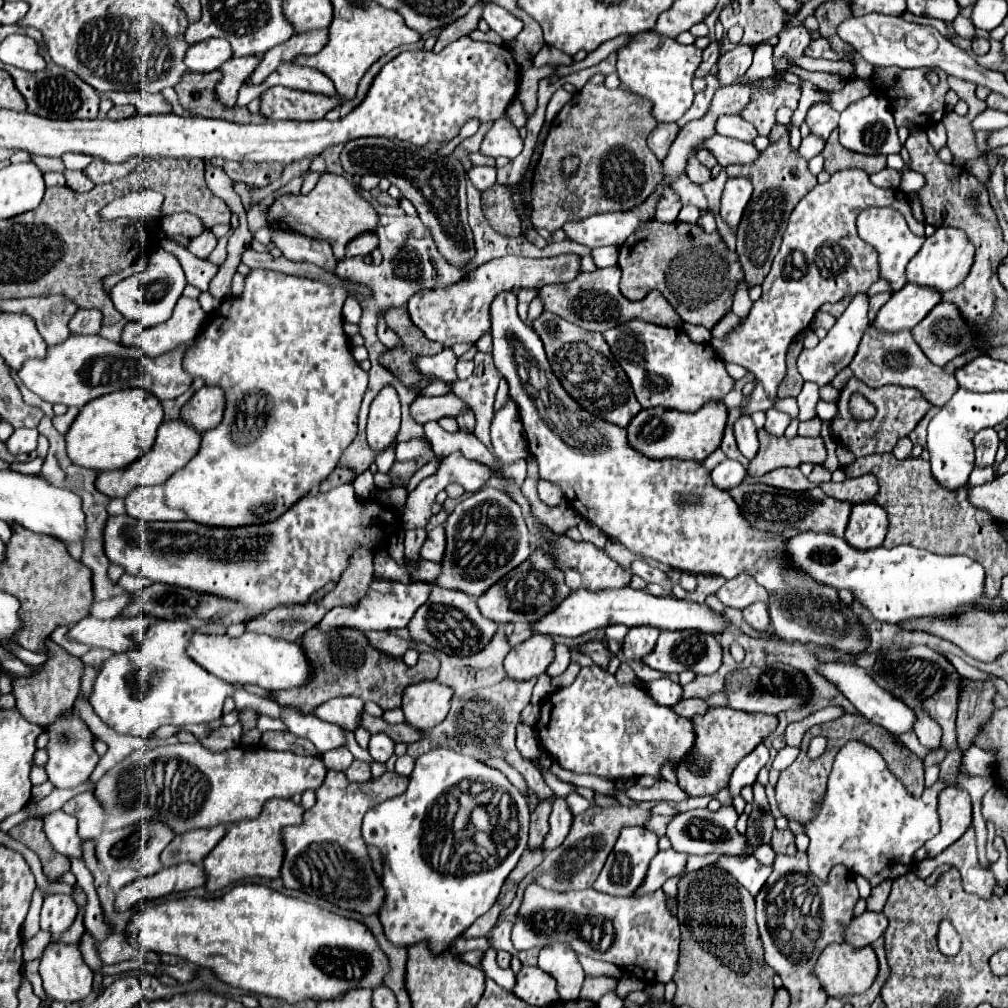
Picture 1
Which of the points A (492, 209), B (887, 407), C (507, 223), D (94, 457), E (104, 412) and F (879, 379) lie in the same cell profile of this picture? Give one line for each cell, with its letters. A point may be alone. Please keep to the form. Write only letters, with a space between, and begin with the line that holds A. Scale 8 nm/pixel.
A C
B
D E
F

